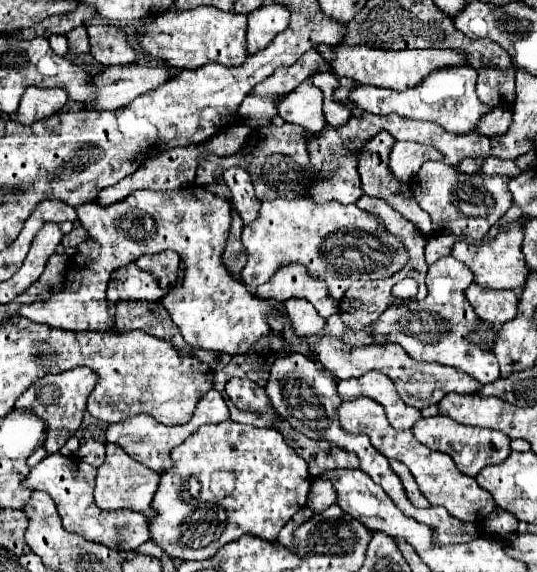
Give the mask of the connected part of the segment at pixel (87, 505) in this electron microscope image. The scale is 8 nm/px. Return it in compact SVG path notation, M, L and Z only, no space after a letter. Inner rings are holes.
M48 454L38 466L30 470L28 478L22 484L30 490L42 490L50 494L62 518L62 526L68 532L74 532L88 542L104 544L116 552L128 552L136 550L140 544L150 540L146 516L134 510L102 510L96 506L92 494L94 478L96 478L96 468L92 468L90 464L84 464L78 458L66 458L62 454Z

